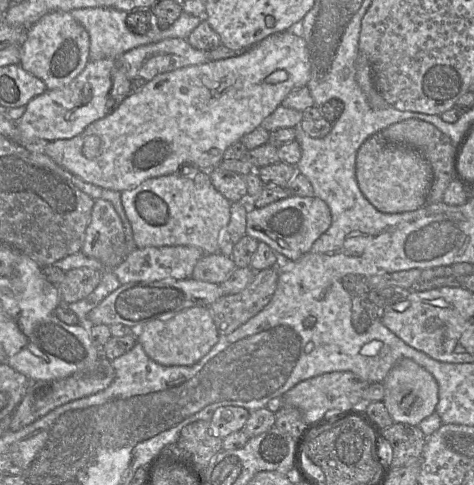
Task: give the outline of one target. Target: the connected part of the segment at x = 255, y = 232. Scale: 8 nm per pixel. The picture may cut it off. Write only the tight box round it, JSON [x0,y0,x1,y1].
[246,195,331,261]

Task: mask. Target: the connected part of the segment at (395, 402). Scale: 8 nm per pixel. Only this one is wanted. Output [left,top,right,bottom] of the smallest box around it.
[383,358,438,426]

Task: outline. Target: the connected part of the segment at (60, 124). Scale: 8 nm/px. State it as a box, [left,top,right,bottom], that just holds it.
[17,58,130,152]

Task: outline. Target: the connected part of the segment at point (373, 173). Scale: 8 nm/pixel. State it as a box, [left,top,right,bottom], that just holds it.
[355,134,433,214]

